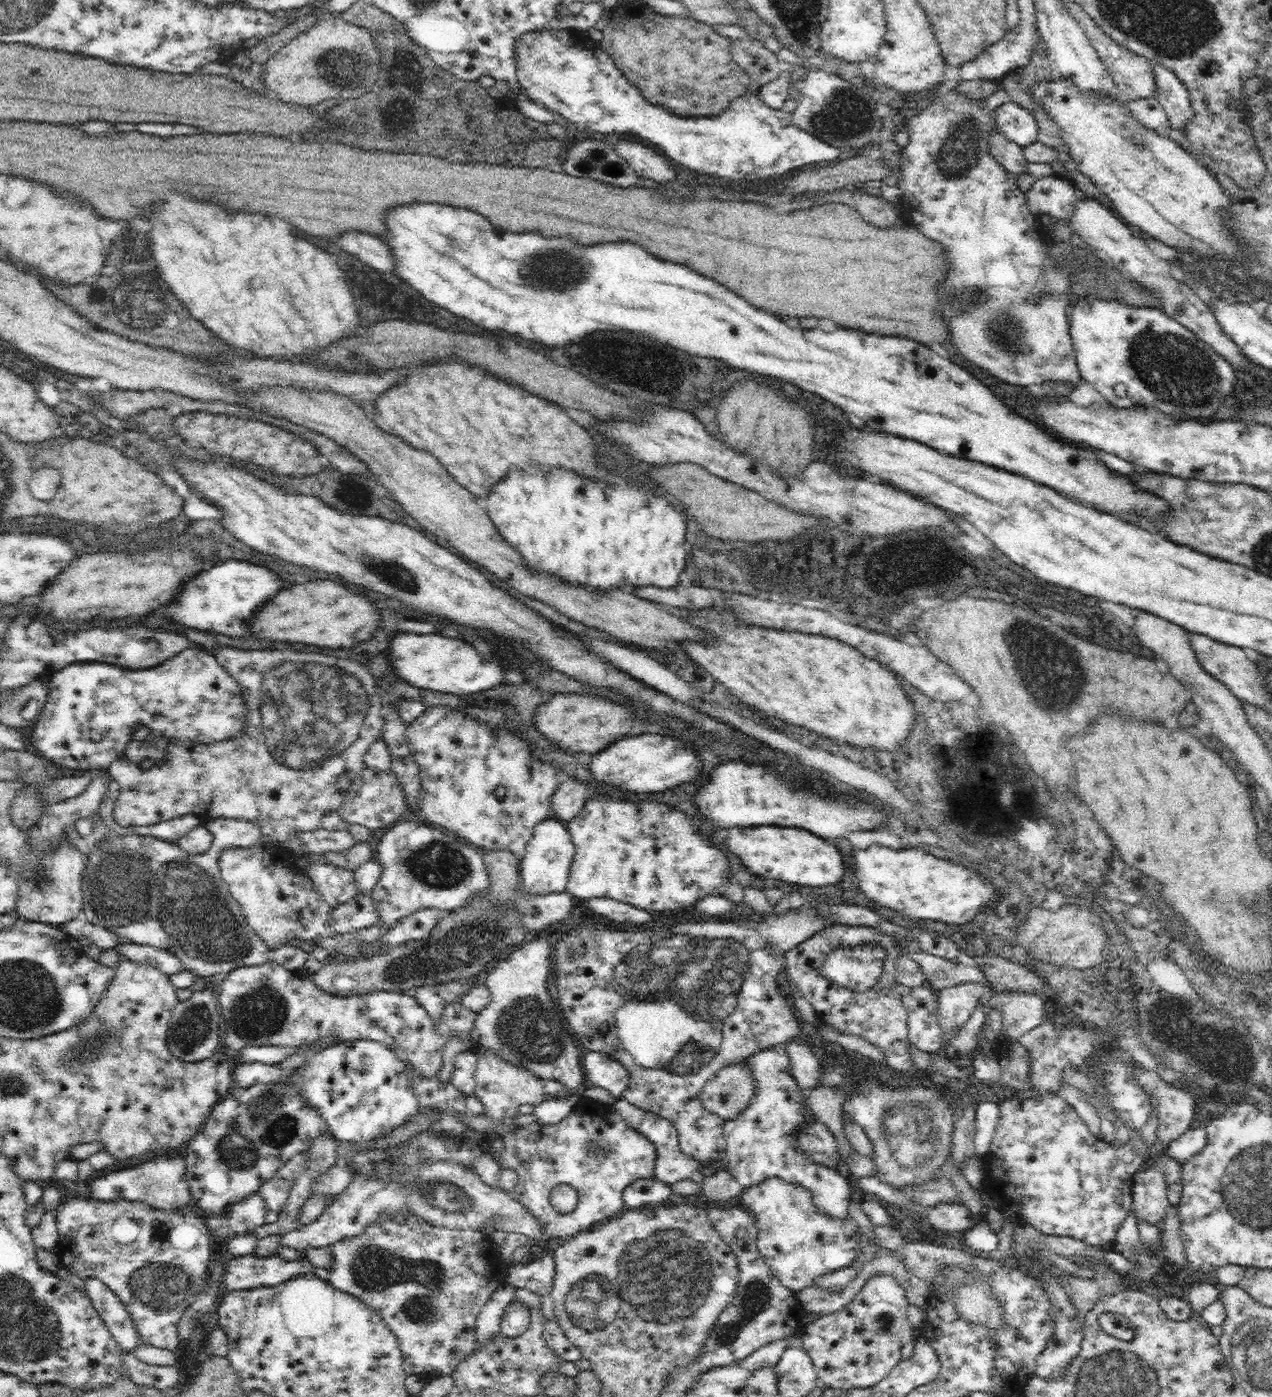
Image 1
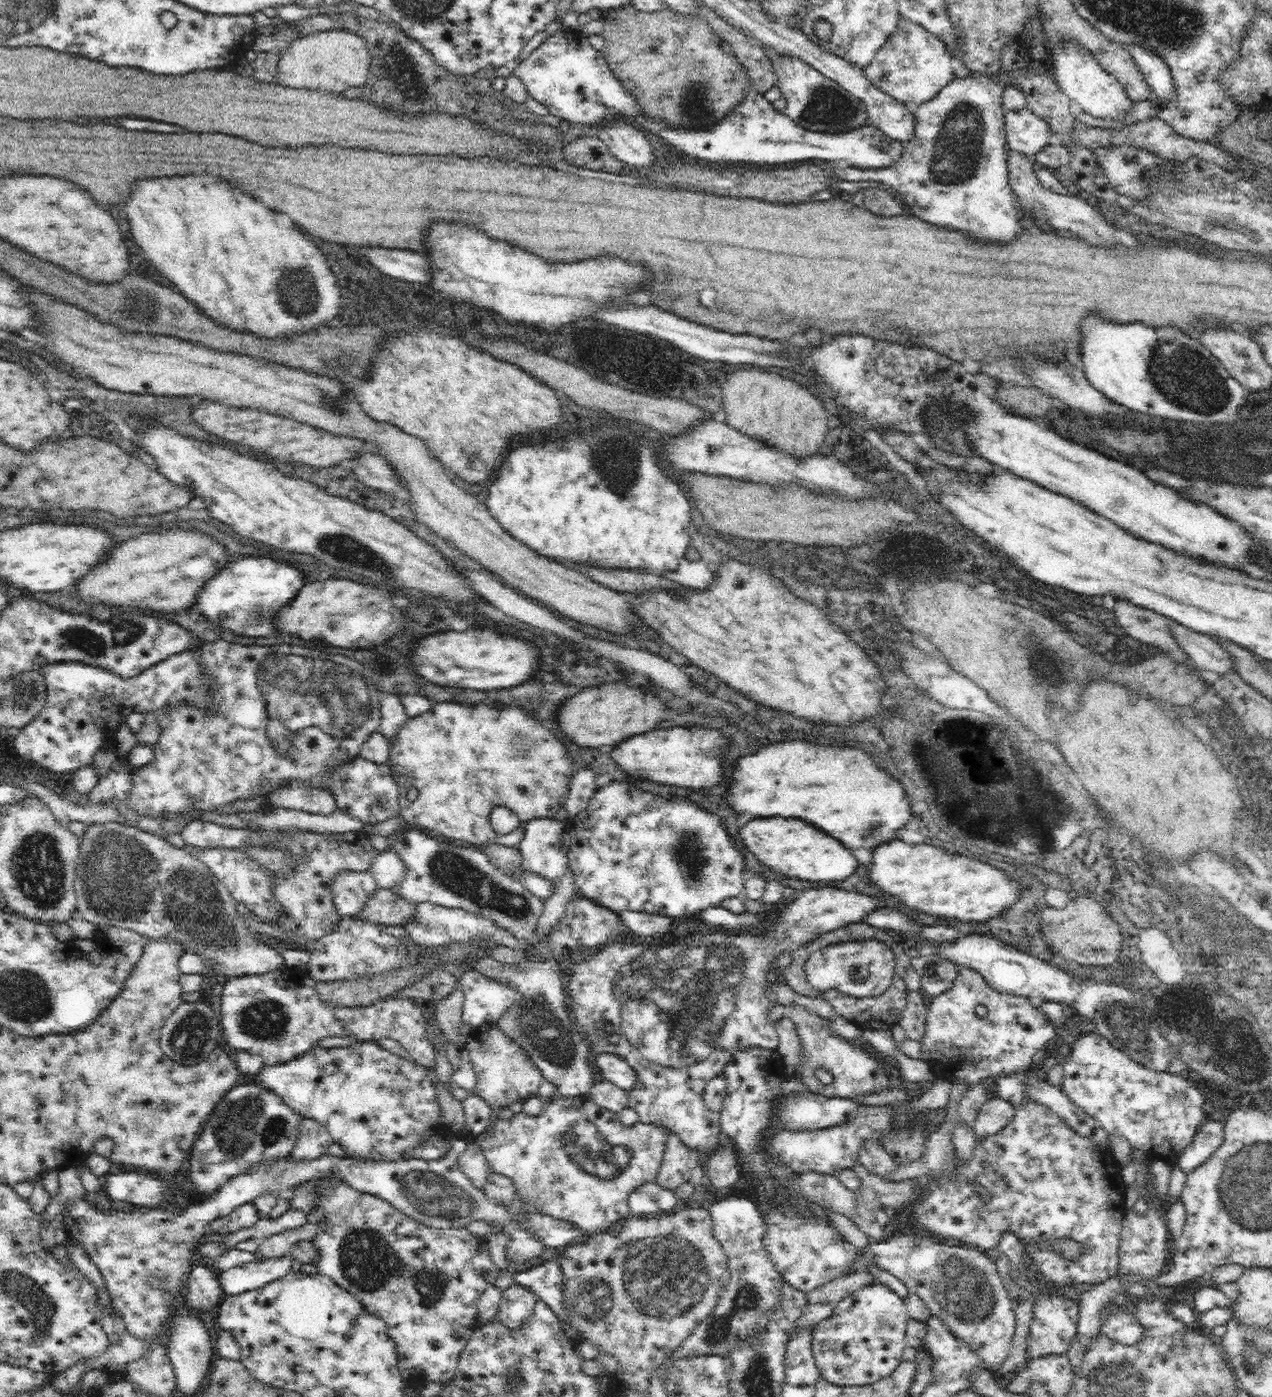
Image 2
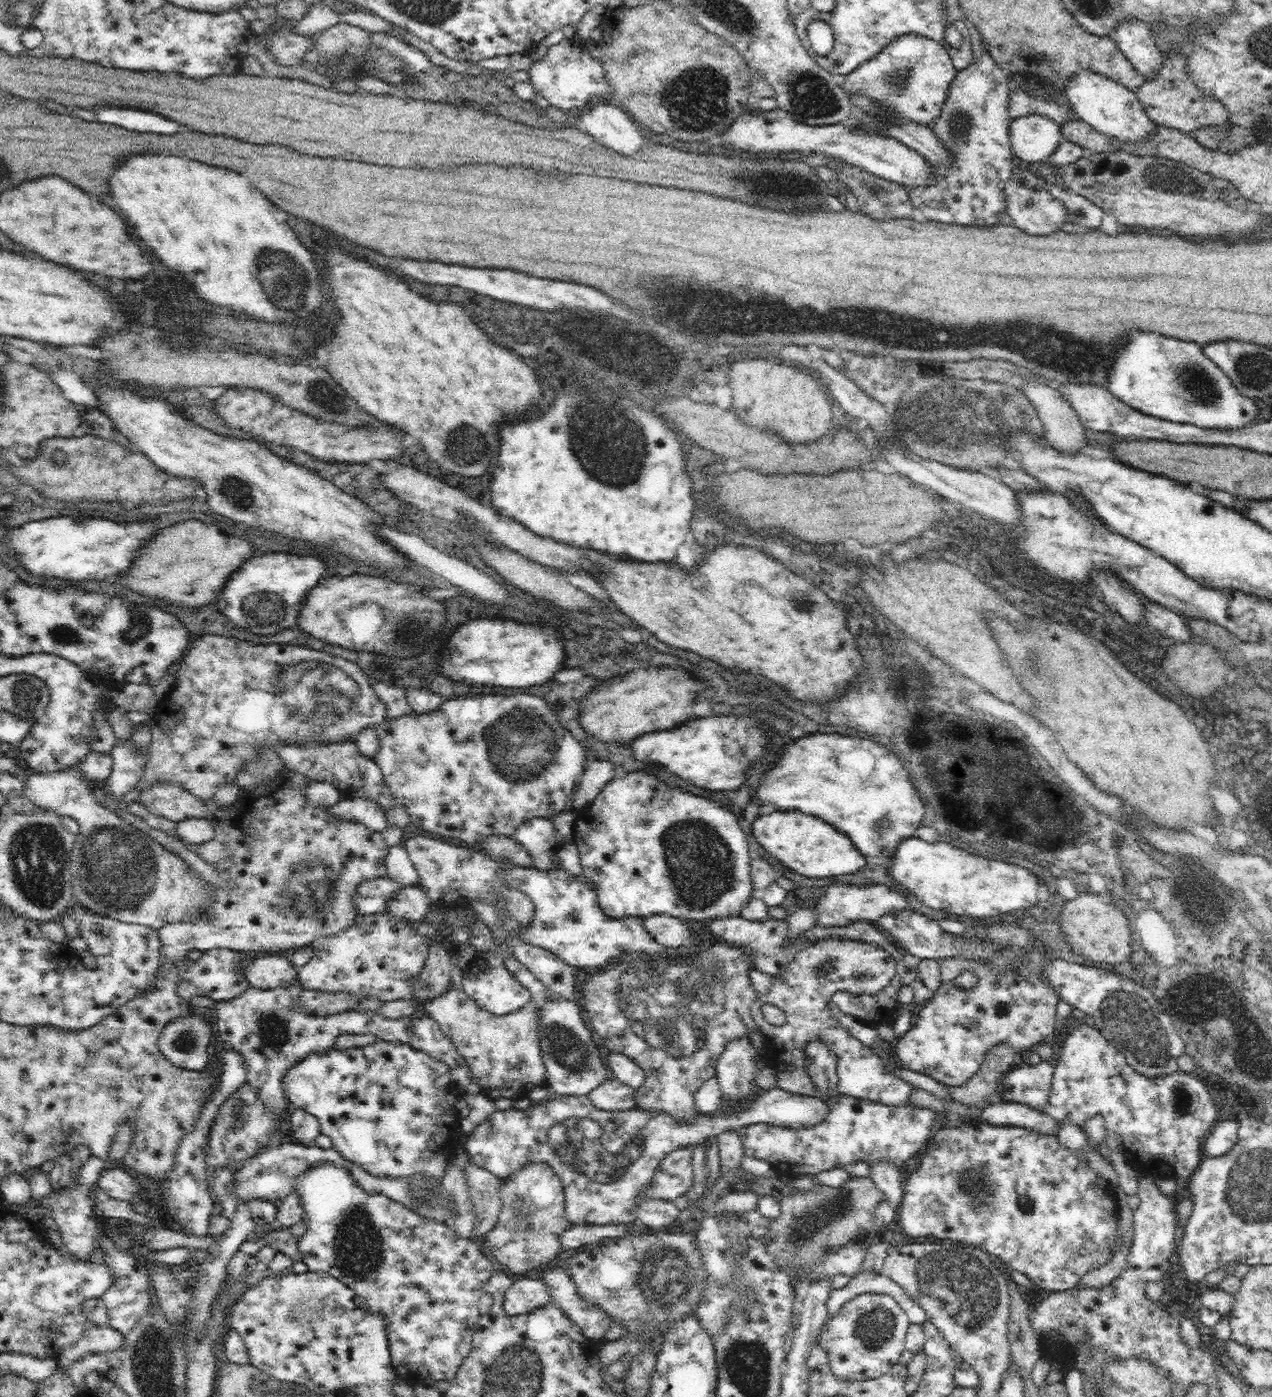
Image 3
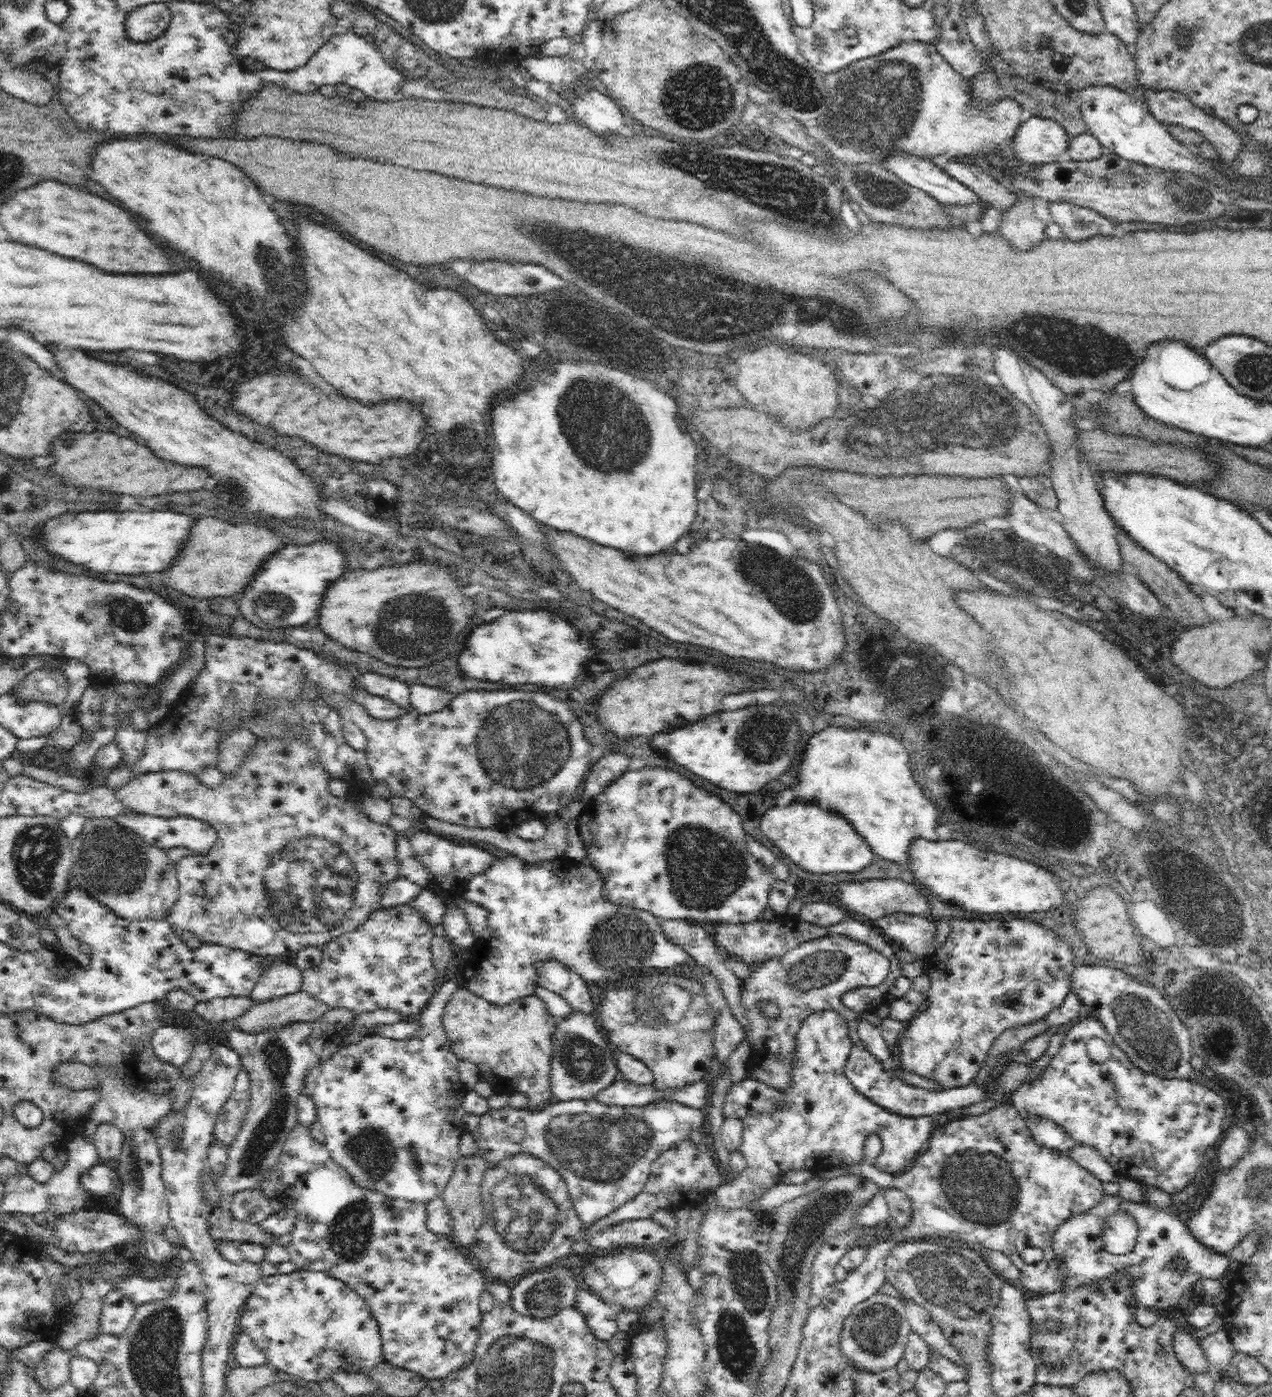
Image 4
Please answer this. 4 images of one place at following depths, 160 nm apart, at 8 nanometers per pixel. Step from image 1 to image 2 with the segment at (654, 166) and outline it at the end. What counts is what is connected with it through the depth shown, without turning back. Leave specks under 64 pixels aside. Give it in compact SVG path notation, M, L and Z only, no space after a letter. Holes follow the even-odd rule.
M620 121L608 123L599 130L597 136L603 140L612 151L612 154L636 168L652 168L656 162L656 152L652 144L642 136L642 132L628 124Z

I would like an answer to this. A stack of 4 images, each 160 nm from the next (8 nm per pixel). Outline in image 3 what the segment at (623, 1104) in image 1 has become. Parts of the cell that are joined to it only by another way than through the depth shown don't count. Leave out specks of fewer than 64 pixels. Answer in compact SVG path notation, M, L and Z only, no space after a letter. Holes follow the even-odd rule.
M688 1144L667 1153L644 1193L673 1201L688 1191L692 1185L691 1161L694 1148L694 1144Z

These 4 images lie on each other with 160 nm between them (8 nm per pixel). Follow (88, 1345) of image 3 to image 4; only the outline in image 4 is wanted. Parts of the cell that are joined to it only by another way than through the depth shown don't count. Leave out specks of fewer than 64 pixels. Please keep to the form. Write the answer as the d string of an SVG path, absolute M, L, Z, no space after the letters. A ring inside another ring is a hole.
M96 1274L96 1280L84 1282L82 1298L78 1304L71 1307L70 1319L61 1328L60 1337L55 1345L63 1350L72 1352L78 1344L91 1341L98 1336L103 1302L106 1295L115 1289L115 1282L98 1281L101 1277Z

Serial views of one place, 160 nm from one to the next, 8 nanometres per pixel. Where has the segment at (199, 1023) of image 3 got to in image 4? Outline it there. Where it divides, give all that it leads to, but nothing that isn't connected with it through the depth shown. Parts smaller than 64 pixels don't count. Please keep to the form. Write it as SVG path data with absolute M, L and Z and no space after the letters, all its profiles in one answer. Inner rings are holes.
M166 1024L154 1031L151 1040L156 1056L168 1063L171 1068L180 1068L190 1060L194 1042L194 1034L189 1029Z

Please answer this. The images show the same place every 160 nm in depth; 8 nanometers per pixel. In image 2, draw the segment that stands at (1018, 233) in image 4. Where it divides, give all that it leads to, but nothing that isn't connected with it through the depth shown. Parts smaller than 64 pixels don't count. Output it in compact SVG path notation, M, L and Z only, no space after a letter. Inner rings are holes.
M1008 145L1004 146L1004 156L1006 157L1006 166L1009 174L1009 182L1012 188L1017 192L1025 211L1030 208L1035 216L1035 222L1042 221L1051 223L1054 227L1063 230L1070 230L1073 238L1080 239L1090 246L1104 248L1104 250L1116 250L1122 242L1122 232L1116 223L1112 223L1108 215L1089 200L1080 197L1080 195L1060 194L1044 189L1034 170L1036 164L1030 162L1029 157L1018 152Z

